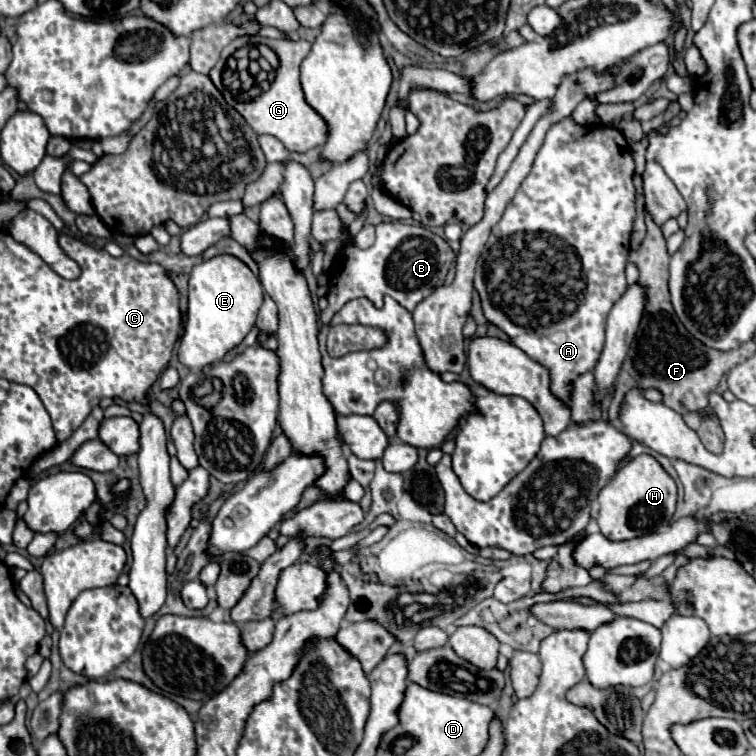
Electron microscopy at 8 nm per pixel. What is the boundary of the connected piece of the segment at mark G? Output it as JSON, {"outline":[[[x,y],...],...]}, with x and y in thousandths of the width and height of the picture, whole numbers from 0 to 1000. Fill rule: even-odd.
{"outline":[[[347,50],[349,58],[354,58],[370,77],[370,90],[365,93],[365,106],[357,111],[357,119],[347,122],[339,130],[331,132],[320,132],[317,116],[315,116],[315,106],[310,103],[307,108],[302,103],[296,103],[296,93],[299,93],[299,79],[310,71],[310,56],[294,69],[291,79],[286,82],[286,87],[278,93],[278,103],[286,111],[286,116],[296,124],[299,135],[312,143],[325,161],[336,169],[339,177],[360,177],[365,180],[384,201],[405,201],[410,196],[415,196],[418,190],[429,190],[431,180],[434,180],[434,164],[431,159],[405,135],[402,122],[397,110],[397,86],[399,77],[407,71],[410,66],[410,56],[405,53],[384,53],[384,50],[373,50],[373,53],[357,53],[357,50]]]}

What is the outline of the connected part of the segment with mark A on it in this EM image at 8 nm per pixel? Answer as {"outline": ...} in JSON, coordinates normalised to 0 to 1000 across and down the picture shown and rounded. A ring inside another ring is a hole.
{"outline":[[[757,153],[741,159],[735,167],[730,167],[720,183],[720,190],[714,196],[714,201],[709,204],[709,212],[704,217],[701,230],[693,235],[693,241],[688,243],[683,259],[677,262],[677,267],[669,272],[664,291],[651,302],[651,310],[632,341],[632,352],[630,352],[630,365],[627,365],[627,381],[635,389],[638,397],[638,410],[646,426],[656,429],[661,437],[667,437],[675,447],[677,455],[683,455],[688,463],[693,463],[704,476],[709,476],[712,481],[717,481],[725,492],[728,492],[728,516],[735,526],[741,526],[746,534],[754,532],[754,519],[757,519],[757,505],[772,495],[786,489],[794,466],[799,460],[799,431],[802,431],[802,418],[810,410],[815,394],[820,394],[820,389],[825,389],[825,384],[831,381],[828,376],[828,344],[833,333],[833,307],[836,307],[836,294],[841,288],[841,251],[836,243],[836,233],[839,233],[839,212],[833,204],[833,193],[828,188],[828,183],[823,180],[820,172],[807,169],[807,167],[770,167],[765,161],[759,161]]]}

